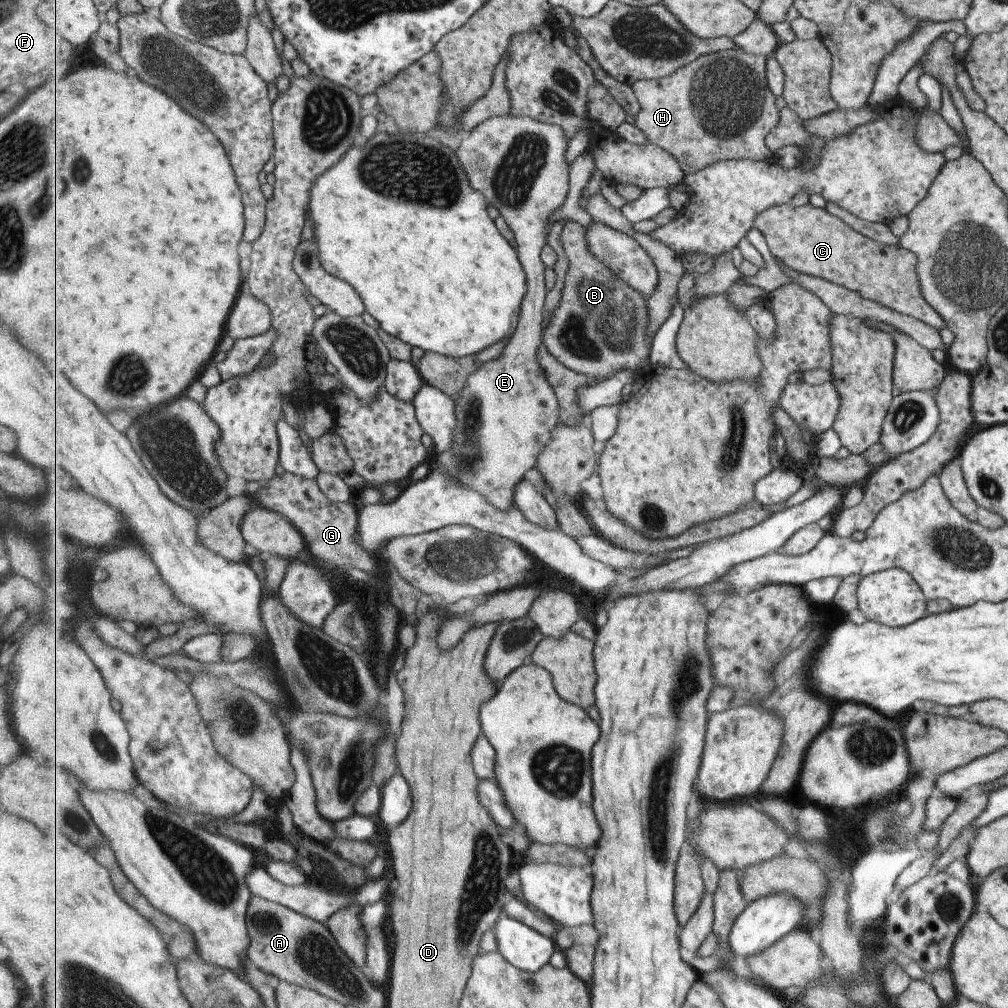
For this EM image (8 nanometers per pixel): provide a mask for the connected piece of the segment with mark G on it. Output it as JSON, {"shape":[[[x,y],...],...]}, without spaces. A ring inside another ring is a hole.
{"shape":[[[284,472],[281,476],[277,476],[271,479],[269,482],[265,482],[263,488],[255,493],[254,498],[257,498],[260,506],[267,507],[269,510],[277,511],[284,515],[289,522],[292,523],[297,530],[301,531],[306,538],[307,545],[310,552],[318,557],[322,562],[333,563],[339,568],[348,570],[350,568],[359,568],[369,573],[369,580],[372,580],[372,574],[377,572],[375,568],[375,562],[371,558],[371,553],[366,551],[358,543],[359,534],[359,505],[351,503],[351,501],[345,504],[337,504],[331,502],[319,486],[316,479],[306,479],[293,473]]]}

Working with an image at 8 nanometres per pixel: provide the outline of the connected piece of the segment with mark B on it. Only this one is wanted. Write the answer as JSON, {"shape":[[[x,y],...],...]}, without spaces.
{"shape":[[[575,221],[568,222],[562,232],[562,243],[565,247],[567,256],[569,257],[569,270],[566,276],[565,288],[561,297],[559,306],[555,309],[550,323],[544,328],[544,346],[555,357],[558,358],[565,366],[571,370],[577,371],[583,375],[593,377],[595,380],[605,380],[613,378],[617,373],[624,372],[625,369],[633,369],[640,371],[644,366],[645,361],[650,360],[650,352],[652,351],[652,343],[648,342],[648,299],[641,294],[637,289],[631,287],[628,282],[620,279],[612,270],[603,263],[592,251],[589,250],[588,232],[581,223]]]}

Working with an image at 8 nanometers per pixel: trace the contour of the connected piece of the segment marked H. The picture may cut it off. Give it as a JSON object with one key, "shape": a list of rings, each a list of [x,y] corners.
{"shape":[[[727,49],[716,53],[702,56],[696,61],[681,67],[678,72],[674,72],[671,76],[659,80],[640,80],[632,84],[633,90],[639,99],[641,110],[635,118],[634,126],[640,129],[646,136],[649,143],[653,143],[668,150],[679,162],[681,168],[686,175],[699,172],[709,165],[729,160],[729,159],[751,159],[754,161],[764,161],[765,159],[773,159],[775,154],[768,147],[768,136],[773,129],[780,124],[780,110],[777,106],[776,94],[772,93],[768,83],[768,57],[763,55],[752,55],[741,49]]]}

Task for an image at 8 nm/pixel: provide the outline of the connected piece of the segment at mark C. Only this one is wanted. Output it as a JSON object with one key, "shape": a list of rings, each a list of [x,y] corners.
{"shape":[[[787,203],[773,208],[769,207],[757,217],[754,226],[765,235],[774,256],[796,271],[842,286],[859,294],[861,298],[924,322],[935,330],[945,326],[944,320],[937,314],[937,311],[933,310],[933,307],[929,306],[929,303],[922,297],[916,273],[916,256],[903,249],[901,245],[882,245],[873,242],[873,239],[849,228],[840,218],[828,213],[825,209],[813,207],[811,204],[794,207],[791,203]]]}

